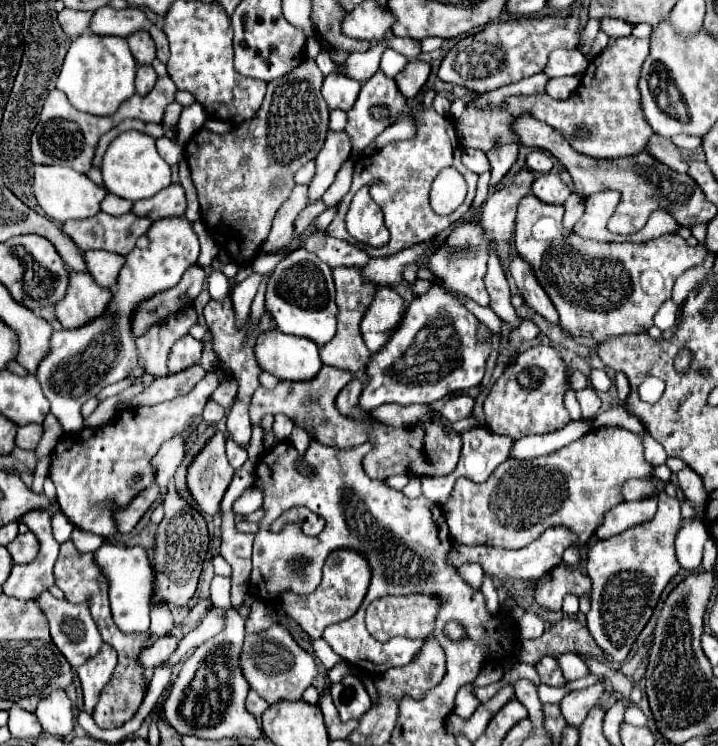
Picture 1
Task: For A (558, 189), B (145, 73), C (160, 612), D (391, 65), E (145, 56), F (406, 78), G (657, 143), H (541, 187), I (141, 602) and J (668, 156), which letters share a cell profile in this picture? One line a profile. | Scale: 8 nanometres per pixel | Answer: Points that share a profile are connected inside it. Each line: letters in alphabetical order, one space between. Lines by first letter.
A H
B
C
D
E
F
G J
I

